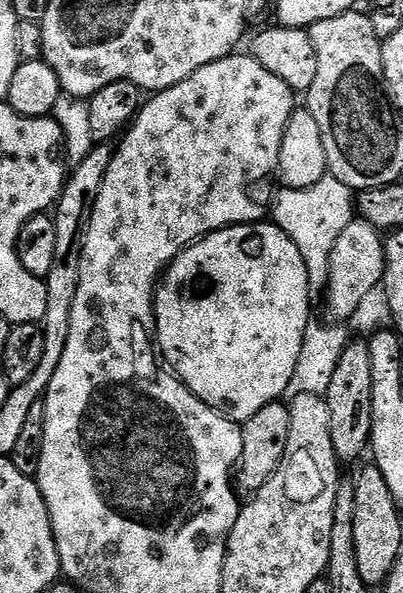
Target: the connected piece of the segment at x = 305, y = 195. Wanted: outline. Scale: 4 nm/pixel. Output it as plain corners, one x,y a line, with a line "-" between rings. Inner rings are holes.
330,175
304,189
280,188
273,197
273,224
281,227
289,239
293,239
301,259
305,259
305,271
309,275
312,294
319,295
327,288
329,263
341,231
349,227
357,213
356,194
345,183
-
275,213
275,217
274,217

